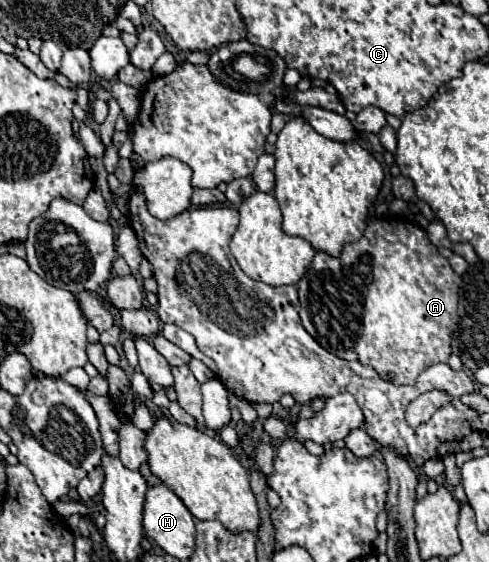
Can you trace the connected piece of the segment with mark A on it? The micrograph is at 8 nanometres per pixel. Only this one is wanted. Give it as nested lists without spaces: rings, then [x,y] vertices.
[[[372,218],[366,222],[364,236],[342,248],[340,256],[316,252],[312,266],[298,282],[300,318],[306,332],[328,352],[344,360],[358,360],[378,372],[382,380],[396,386],[414,384],[432,364],[448,362],[452,330],[458,326],[458,290],[462,278],[430,244],[426,232],[406,220]]]

